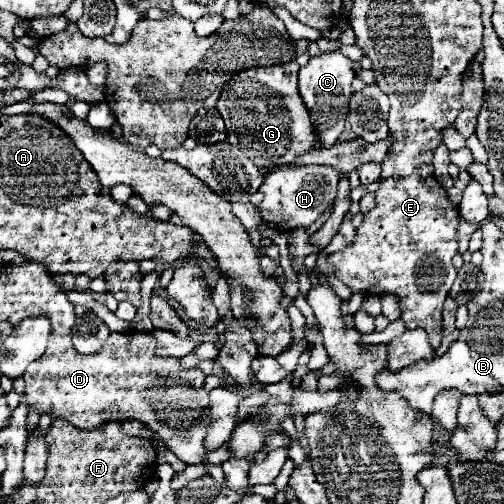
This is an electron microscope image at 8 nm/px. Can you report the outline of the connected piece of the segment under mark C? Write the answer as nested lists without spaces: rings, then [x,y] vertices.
[[[336,49],[322,53],[318,57],[312,57],[310,63],[300,69],[298,91],[300,91],[300,97],[306,105],[306,109],[312,115],[310,119],[312,119],[312,127],[318,135],[320,149],[330,149],[338,141],[340,133],[344,131],[344,119],[348,115],[348,101],[352,97],[352,87],[350,87],[352,79],[354,79],[352,61]]]

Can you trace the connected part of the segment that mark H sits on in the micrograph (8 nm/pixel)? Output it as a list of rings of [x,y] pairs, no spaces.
[[[288,165],[278,167],[260,185],[260,191],[264,193],[264,201],[258,205],[262,219],[266,223],[278,225],[278,229],[282,231],[292,231],[300,227],[308,229],[336,199],[338,181],[340,173],[326,165],[308,165],[304,169],[290,169]]]

